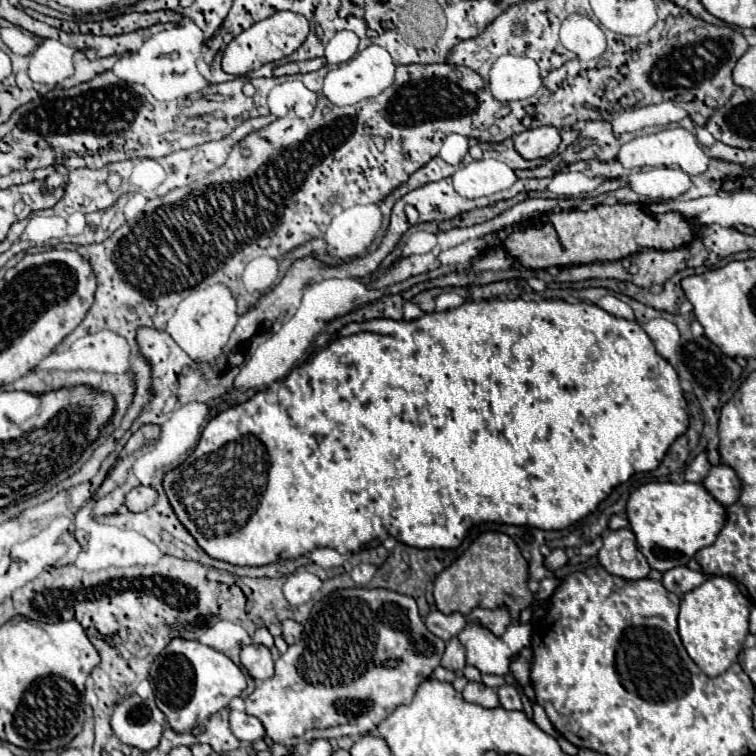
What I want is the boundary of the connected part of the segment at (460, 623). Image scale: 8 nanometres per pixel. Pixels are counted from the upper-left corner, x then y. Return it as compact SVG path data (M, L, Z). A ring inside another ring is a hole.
M431 611L431 613L427 615L427 619L425 619L425 627L427 627L433 635L441 637L443 641L449 641L451 637L457 637L459 631L461 631L465 625L467 625L467 621L465 621L465 617L463 617L461 613L445 615L445 613L441 613L441 611Z

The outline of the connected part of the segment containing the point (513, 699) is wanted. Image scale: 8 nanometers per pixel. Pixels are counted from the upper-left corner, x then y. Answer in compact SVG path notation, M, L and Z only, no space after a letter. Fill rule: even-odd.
M503 685L497 689L497 695L499 695L499 703L505 707L505 709L523 709L521 705L521 699L519 699L519 693L513 685Z

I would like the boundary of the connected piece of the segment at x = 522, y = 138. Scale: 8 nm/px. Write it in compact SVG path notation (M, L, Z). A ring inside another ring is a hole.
M535 127L519 135L513 135L513 145L523 159L543 159L549 157L561 143L555 127Z

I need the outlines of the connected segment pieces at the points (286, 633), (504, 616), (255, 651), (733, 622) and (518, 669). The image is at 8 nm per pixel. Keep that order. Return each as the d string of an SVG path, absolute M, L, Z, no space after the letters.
M283 621L281 623L283 625L283 639L289 643L289 645L293 645L293 643L297 643L299 639L301 639L301 625L297 623L297 621Z
M477 607L477 609L473 609L467 615L467 621L479 621L493 635L501 637L501 633L505 633L507 625L511 623L511 617L509 617L509 613L507 613L505 607L499 607L499 609L483 609L483 607Z
M247 645L241 649L241 665L253 679L267 679L273 675L273 657L265 645Z
M711 577L697 589L683 595L679 611L679 635L697 667L707 677L717 677L727 671L741 651L749 633L749 605L741 591L725 577Z
M517 659L511 663L511 673L515 675L515 679L519 681L521 687L529 685L529 663L525 663L523 659Z

